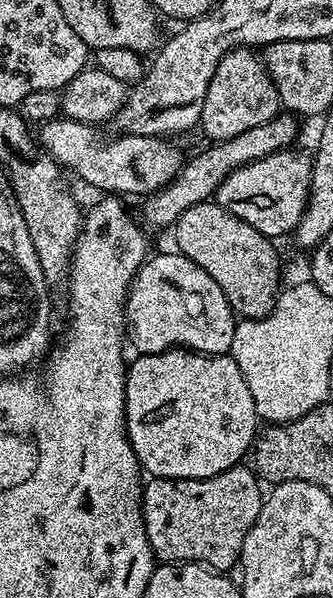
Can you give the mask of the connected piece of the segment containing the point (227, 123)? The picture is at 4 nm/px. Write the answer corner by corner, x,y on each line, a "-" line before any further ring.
248,47
231,49
218,63
210,87
206,87
206,103
202,103
198,129
209,137
209,142
234,139
234,135
242,135
242,131
250,131
250,127
266,123
281,112
276,84
272,82
263,60
252,53
255,52

